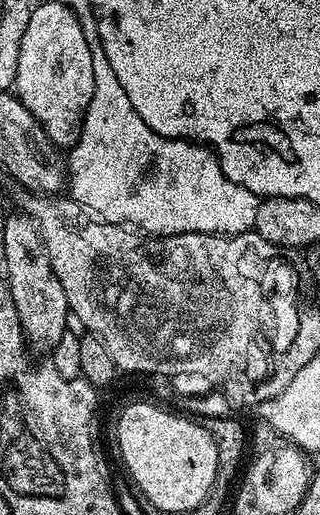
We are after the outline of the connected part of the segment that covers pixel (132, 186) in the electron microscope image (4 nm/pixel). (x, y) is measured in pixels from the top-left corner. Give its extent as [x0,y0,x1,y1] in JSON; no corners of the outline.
[65,58,260,236]

